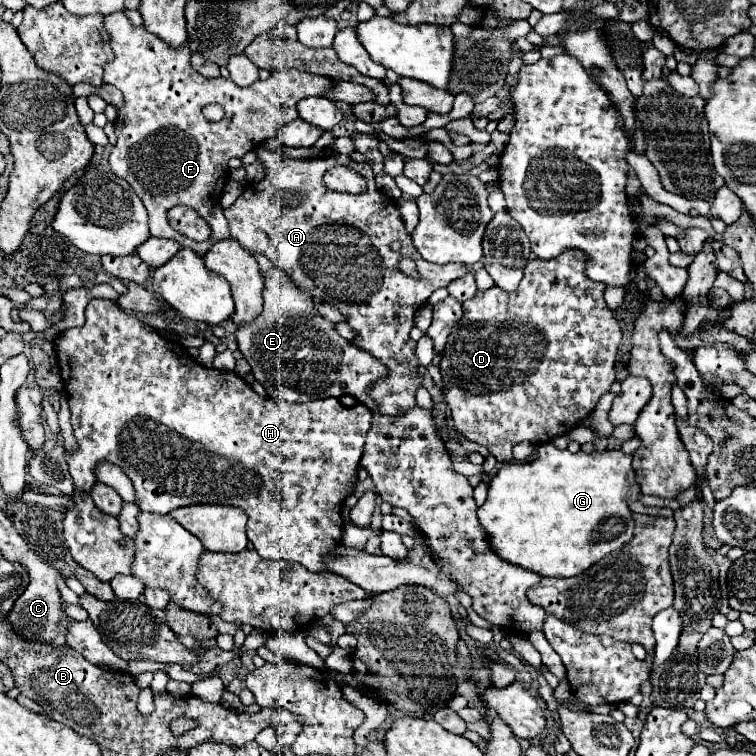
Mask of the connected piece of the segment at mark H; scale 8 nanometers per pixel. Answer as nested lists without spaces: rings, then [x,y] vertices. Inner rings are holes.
[[[92,299],[86,307],[86,323],[80,329],[64,331],[56,339],[56,357],[58,357],[60,375],[64,379],[64,387],[68,393],[68,401],[70,401],[70,411],[72,411],[70,423],[72,423],[74,437],[78,443],[78,449],[66,451],[64,457],[68,463],[70,477],[74,481],[74,489],[78,493],[88,493],[96,485],[96,465],[108,461],[108,463],[118,465],[120,469],[126,469],[126,475],[132,479],[134,489],[136,489],[136,503],[142,511],[166,515],[172,509],[186,507],[186,505],[204,505],[204,503],[232,505],[232,507],[242,509],[248,515],[246,535],[254,543],[254,549],[258,551],[260,557],[272,559],[272,561],[274,559],[296,561],[304,565],[308,571],[326,569],[326,557],[342,543],[344,501],[348,495],[354,493],[358,485],[358,465],[362,457],[364,435],[368,433],[368,427],[372,423],[372,413],[366,407],[360,407],[360,405],[344,407],[338,399],[318,399],[318,401],[308,401],[308,403],[288,403],[288,401],[270,399],[270,397],[264,399],[240,375],[200,365],[180,343],[168,337],[162,337],[150,329],[144,329],[138,317],[124,313],[114,301],[104,301],[104,299]],[[216,459],[222,461],[222,467],[220,465],[214,467]]]

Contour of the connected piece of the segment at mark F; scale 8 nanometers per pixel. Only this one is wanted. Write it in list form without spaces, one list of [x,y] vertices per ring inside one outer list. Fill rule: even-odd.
[[[124,11],[112,13],[106,19],[116,57],[104,67],[104,81],[124,93],[124,107],[118,109],[114,123],[118,143],[108,159],[110,169],[114,175],[126,179],[142,199],[154,237],[176,239],[182,247],[206,255],[214,243],[230,237],[230,225],[218,201],[230,175],[228,161],[242,157],[268,137],[274,137],[284,123],[298,117],[296,103],[300,99],[324,95],[332,81],[298,69],[272,71],[268,81],[256,81],[250,87],[238,87],[222,77],[204,79],[190,67],[188,47],[170,51],[162,39],[156,39],[152,33],[144,31],[144,27],[132,27]],[[212,103],[224,107],[224,119],[218,123],[208,121],[202,113],[202,109]],[[174,205],[188,205],[204,215],[212,227],[212,237],[204,243],[196,243],[178,235],[166,219],[168,209]]]

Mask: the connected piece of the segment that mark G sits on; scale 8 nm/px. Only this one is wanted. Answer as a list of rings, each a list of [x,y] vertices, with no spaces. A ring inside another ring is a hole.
[[[548,443],[538,449],[534,461],[504,465],[494,475],[488,487],[488,499],[478,509],[478,519],[488,533],[490,545],[502,559],[536,571],[542,577],[572,577],[632,541],[634,519],[628,503],[638,501],[640,495],[632,455],[620,449],[570,453],[568,449],[560,451],[554,443]]]

